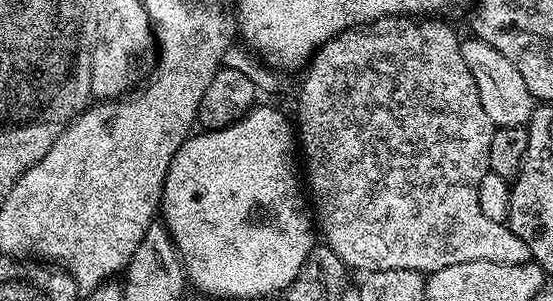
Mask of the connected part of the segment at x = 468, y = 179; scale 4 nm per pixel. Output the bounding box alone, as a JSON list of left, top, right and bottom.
[295,16,531,274]

